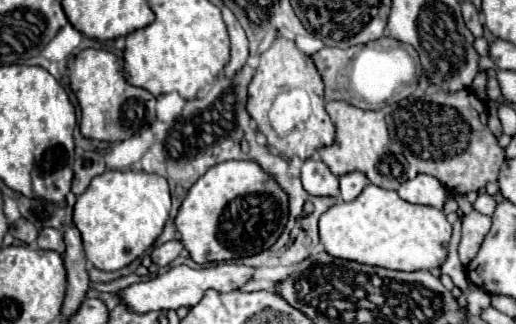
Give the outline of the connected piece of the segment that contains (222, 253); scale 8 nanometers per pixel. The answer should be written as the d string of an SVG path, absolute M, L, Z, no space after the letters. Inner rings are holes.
M224 161L208 169L190 187L176 215L180 241L200 265L242 259L270 249L286 221L288 195L256 161Z

